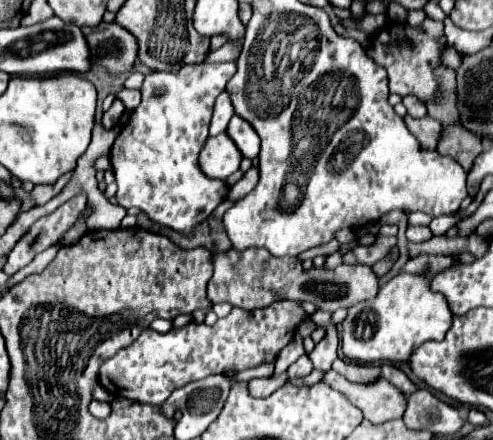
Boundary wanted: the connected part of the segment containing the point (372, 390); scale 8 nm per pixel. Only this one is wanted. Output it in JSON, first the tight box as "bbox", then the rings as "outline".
{"bbox":[322,369,406,423],"outline":[[[330,369],[324,373],[322,383],[348,395],[350,401],[358,409],[362,409],[364,417],[372,423],[384,423],[390,419],[404,417],[406,395],[400,393],[400,389],[396,389],[386,379],[380,379],[372,385],[356,385],[356,383],[346,381],[342,375]]]}

